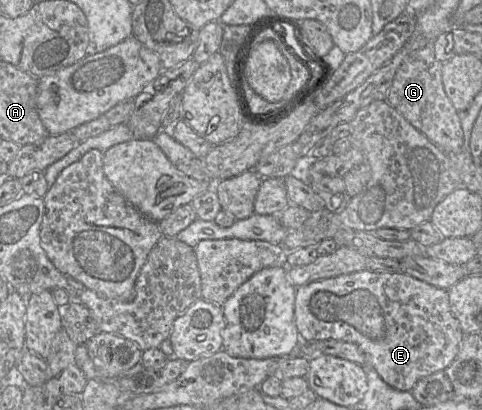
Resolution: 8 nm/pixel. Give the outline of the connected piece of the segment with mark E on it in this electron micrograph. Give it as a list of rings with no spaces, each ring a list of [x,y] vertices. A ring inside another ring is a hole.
[[[365,269],[297,287],[294,315],[301,342],[333,339],[356,344],[381,379],[399,391],[411,391],[422,377],[448,367],[455,359],[464,336],[458,320],[451,312],[448,290],[403,272]]]

